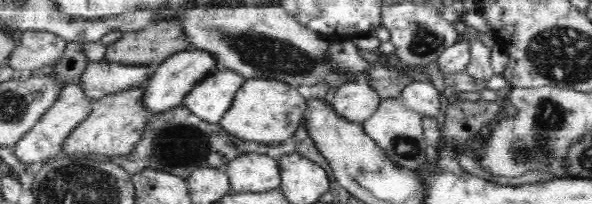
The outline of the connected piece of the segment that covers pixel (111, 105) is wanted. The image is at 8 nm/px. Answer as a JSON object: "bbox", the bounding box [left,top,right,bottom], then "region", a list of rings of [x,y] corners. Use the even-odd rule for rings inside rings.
{"bbox":[61,84,155,156],"region":[[[146,84],[136,88],[125,89],[124,92],[114,92],[93,101],[90,115],[83,120],[64,141],[61,154],[103,154],[105,156],[122,156],[132,152],[135,144],[141,139],[144,127],[155,114],[147,112],[143,107],[143,90]]]}

